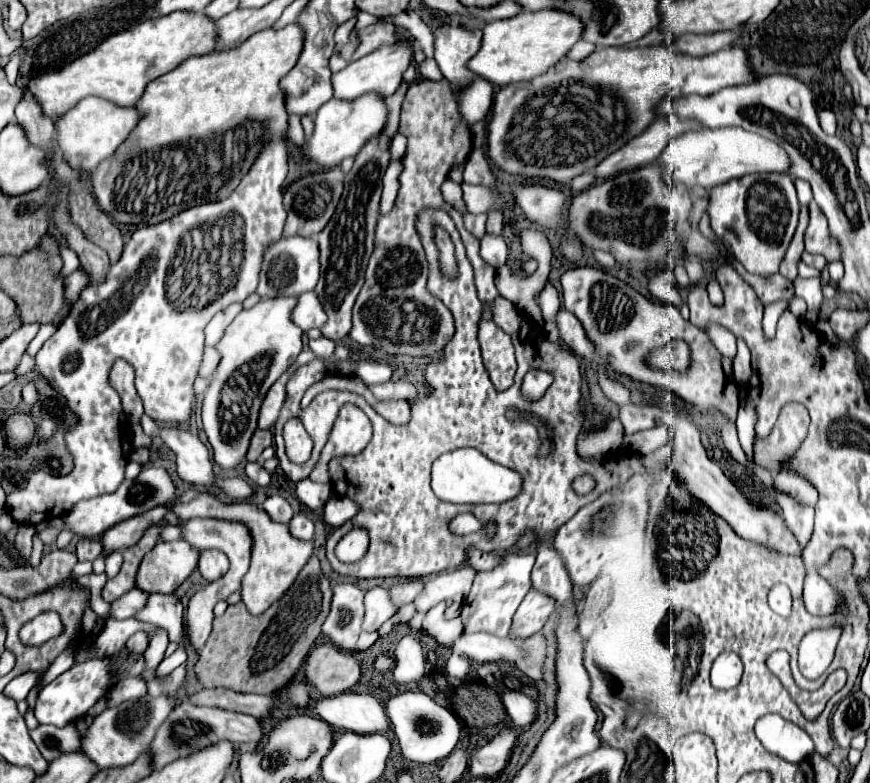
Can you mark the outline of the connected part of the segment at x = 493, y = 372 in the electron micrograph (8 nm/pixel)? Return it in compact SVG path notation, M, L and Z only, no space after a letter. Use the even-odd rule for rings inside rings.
M484 316L480 324L480 346L484 366L490 374L492 384L498 390L506 390L512 386L514 372L516 372L516 358L514 346L506 332L502 332L490 316Z

